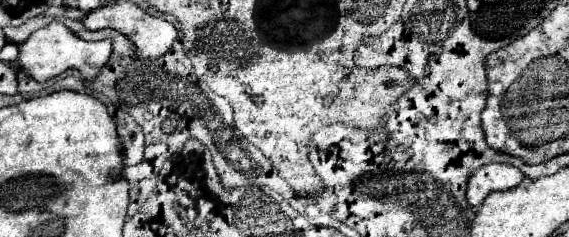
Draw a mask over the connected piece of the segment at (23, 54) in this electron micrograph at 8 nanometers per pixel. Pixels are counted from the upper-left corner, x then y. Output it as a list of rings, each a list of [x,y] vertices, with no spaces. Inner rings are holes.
[[[53,20],[49,26],[35,30],[23,44],[19,44],[19,66],[29,70],[31,78],[35,78],[37,82],[47,82],[49,78],[55,78],[69,68],[79,70],[81,78],[91,82],[109,62],[111,54],[113,54],[111,40],[97,40],[97,42],[81,40],[79,36],[73,36],[73,32],[65,28],[65,24]]]

